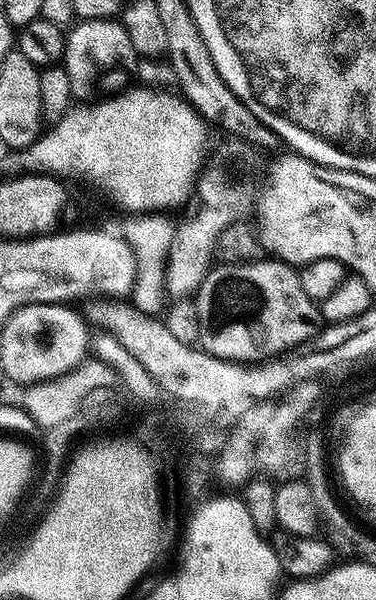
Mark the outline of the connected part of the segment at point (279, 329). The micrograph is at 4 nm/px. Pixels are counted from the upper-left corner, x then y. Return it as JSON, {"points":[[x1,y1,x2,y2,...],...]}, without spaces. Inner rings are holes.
{"points":[[259,258,256,260,248,260,244,264,223,264,211,267,206,277,202,279,202,284,198,288,196,295,193,297,196,306,196,314,198,315,198,344,201,351,214,355,218,359,232,360,235,364,253,365,255,362,269,361,271,358,281,357,289,348,294,348,297,344,302,344,305,340,313,341,320,332,320,308,315,300,308,298,308,294,304,294,304,289,300,286,300,278,297,271,291,265,284,263,283,260,277,258]]}

